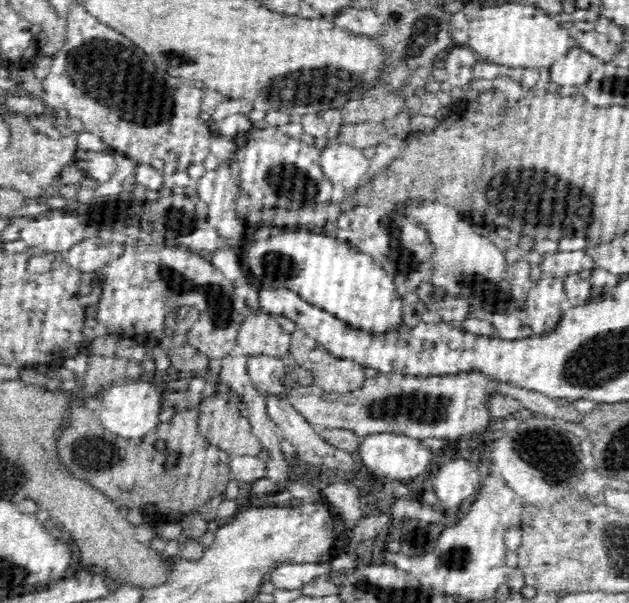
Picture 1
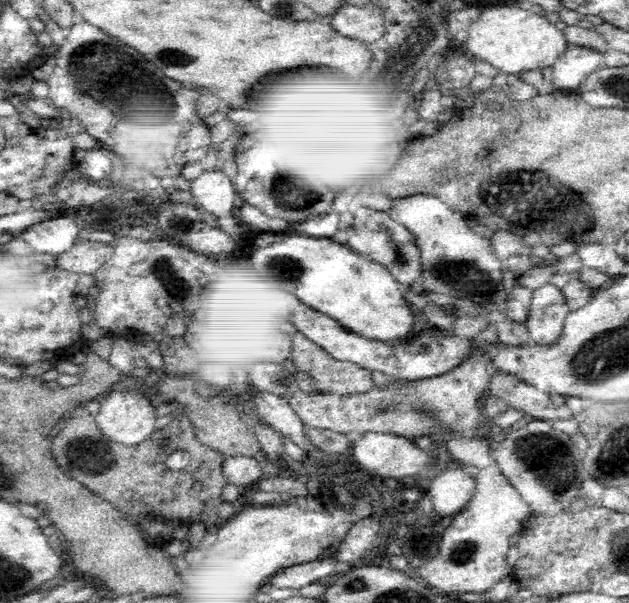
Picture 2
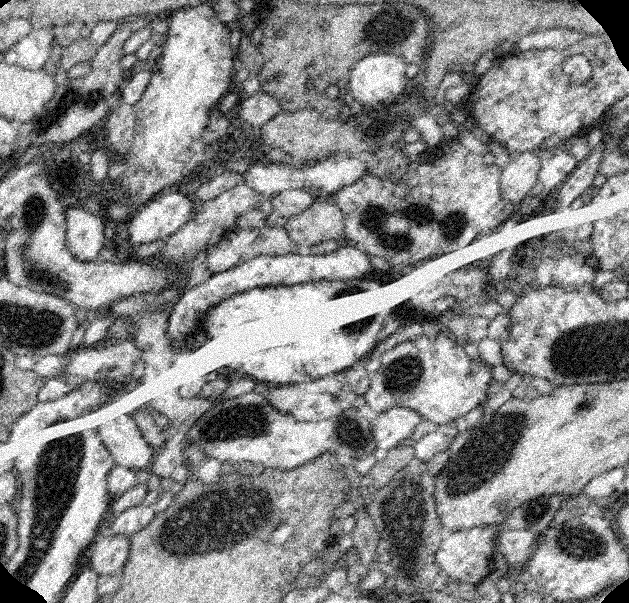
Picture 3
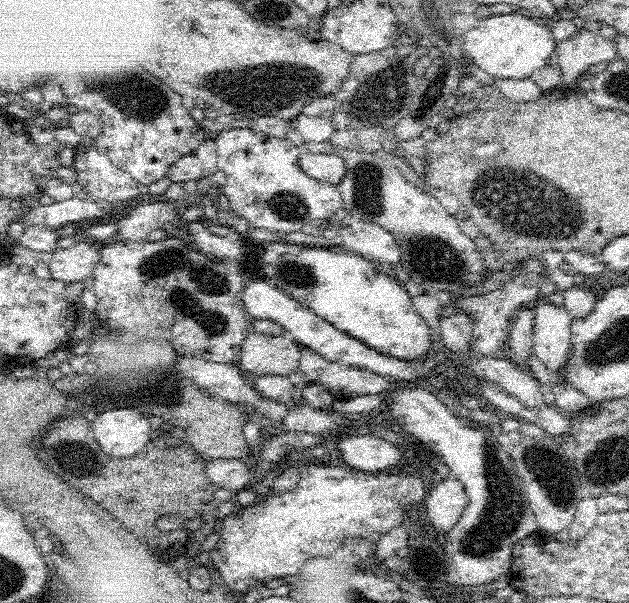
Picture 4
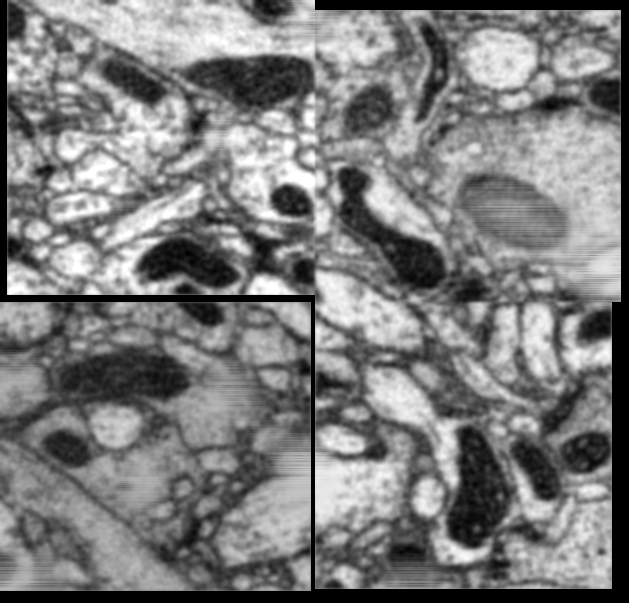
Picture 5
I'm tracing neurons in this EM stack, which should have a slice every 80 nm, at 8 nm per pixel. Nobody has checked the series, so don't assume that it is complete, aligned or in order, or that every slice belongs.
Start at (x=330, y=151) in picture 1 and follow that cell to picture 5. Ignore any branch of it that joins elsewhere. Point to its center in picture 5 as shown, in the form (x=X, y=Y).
(x=315, y=179)

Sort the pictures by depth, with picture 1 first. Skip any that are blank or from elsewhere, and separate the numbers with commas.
1, 2, 3, 4, 5

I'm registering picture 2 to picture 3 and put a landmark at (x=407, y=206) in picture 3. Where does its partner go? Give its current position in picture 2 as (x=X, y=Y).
(x=183, y=310)

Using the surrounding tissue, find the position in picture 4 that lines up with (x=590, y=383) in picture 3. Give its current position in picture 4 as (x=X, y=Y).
(x=155, y=71)

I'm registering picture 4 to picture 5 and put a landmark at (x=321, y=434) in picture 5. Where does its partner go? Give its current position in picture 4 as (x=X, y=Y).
(x=339, y=448)

